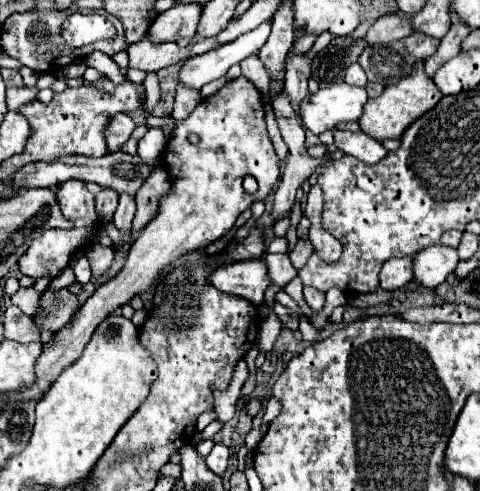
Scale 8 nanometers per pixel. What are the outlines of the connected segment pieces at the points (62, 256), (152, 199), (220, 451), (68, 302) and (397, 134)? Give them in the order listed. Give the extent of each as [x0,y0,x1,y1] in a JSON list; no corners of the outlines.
[[18,181,100,277],[132,167,170,233],[206,443,230,475],[32,287,80,333],[360,61,442,141]]

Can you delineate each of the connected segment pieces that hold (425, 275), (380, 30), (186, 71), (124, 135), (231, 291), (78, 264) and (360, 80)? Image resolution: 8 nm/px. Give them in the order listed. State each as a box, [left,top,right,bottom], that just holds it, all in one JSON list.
[[414,245,458,289],[366,13,412,45],[180,23,270,89],[106,113,136,151],[206,259,270,305],[71,256,92,283],[344,63,366,87]]

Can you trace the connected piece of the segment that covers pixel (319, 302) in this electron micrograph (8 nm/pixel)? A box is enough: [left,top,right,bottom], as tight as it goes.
[304,289,324,311]

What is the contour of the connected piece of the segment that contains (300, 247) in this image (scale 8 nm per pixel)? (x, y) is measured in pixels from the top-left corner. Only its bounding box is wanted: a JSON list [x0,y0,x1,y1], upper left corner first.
[288,239,313,269]

